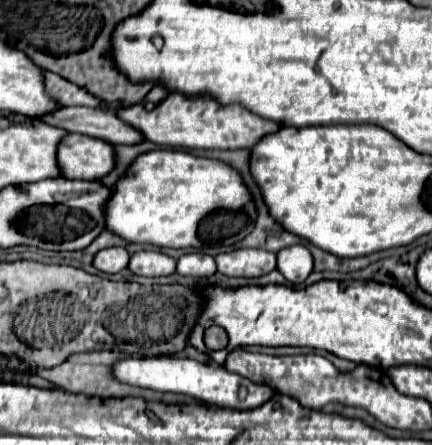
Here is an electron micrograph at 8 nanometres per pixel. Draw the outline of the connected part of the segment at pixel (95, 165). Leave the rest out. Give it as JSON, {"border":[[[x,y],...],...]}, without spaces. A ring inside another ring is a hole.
{"border":[[[70,133],[58,147],[58,163],[66,179],[102,179],[116,165],[112,143]]]}

